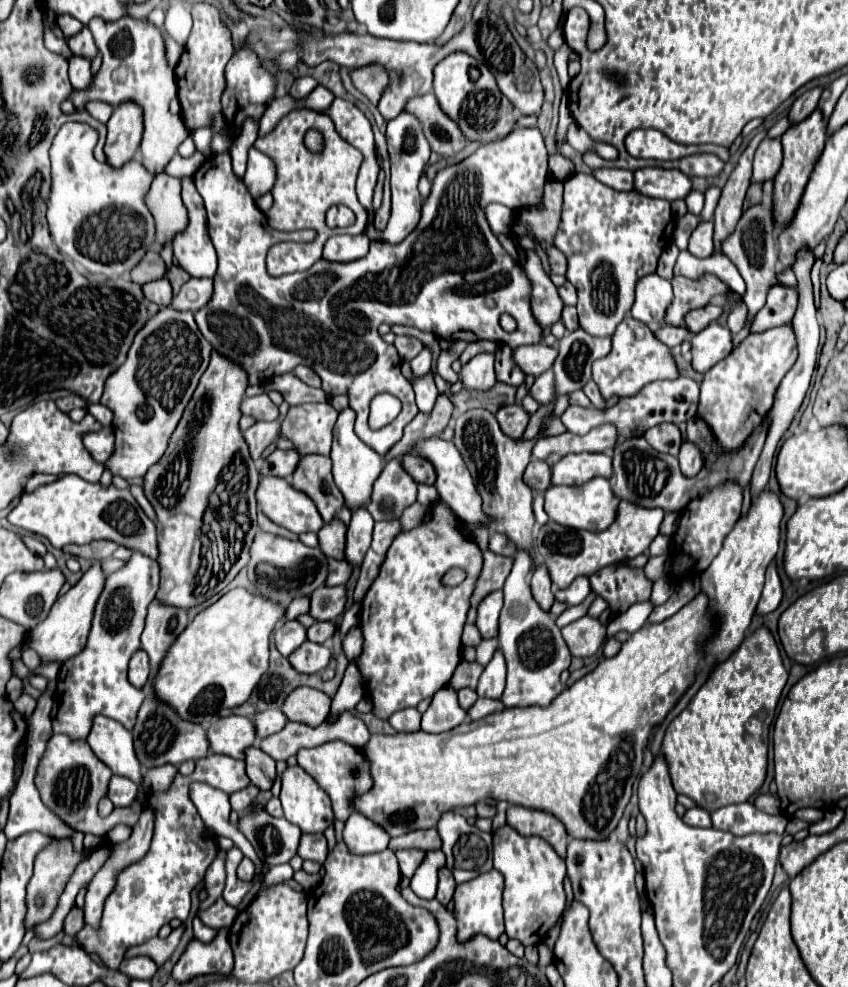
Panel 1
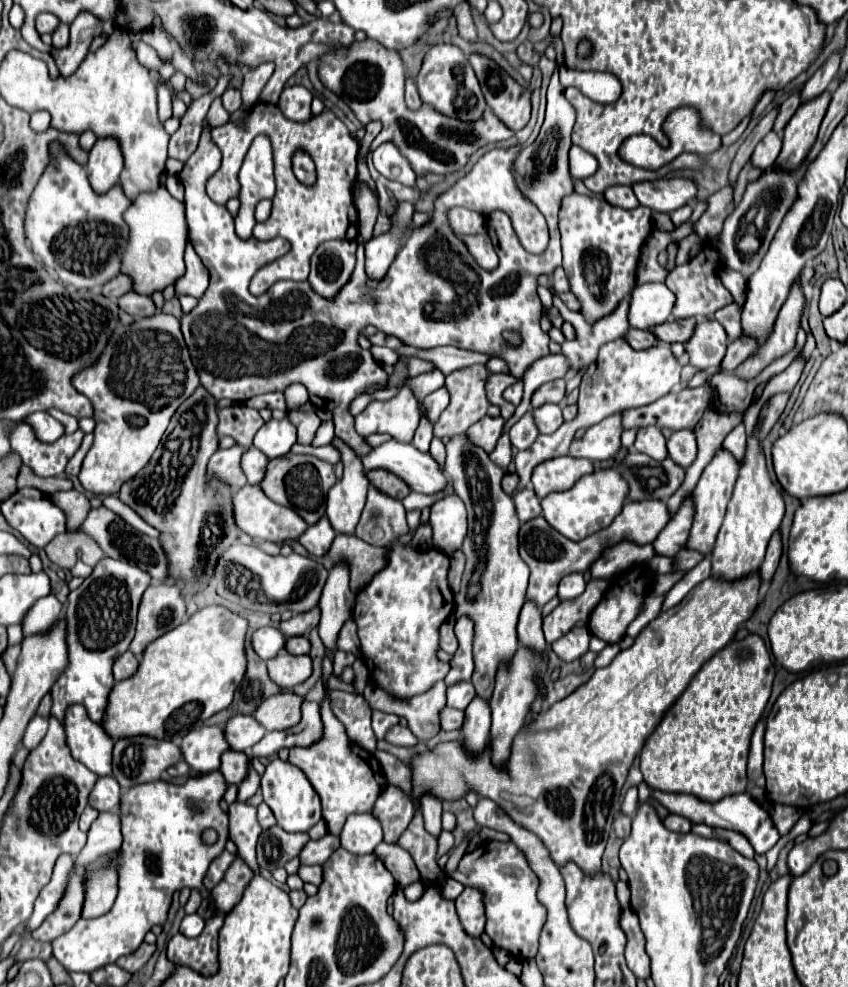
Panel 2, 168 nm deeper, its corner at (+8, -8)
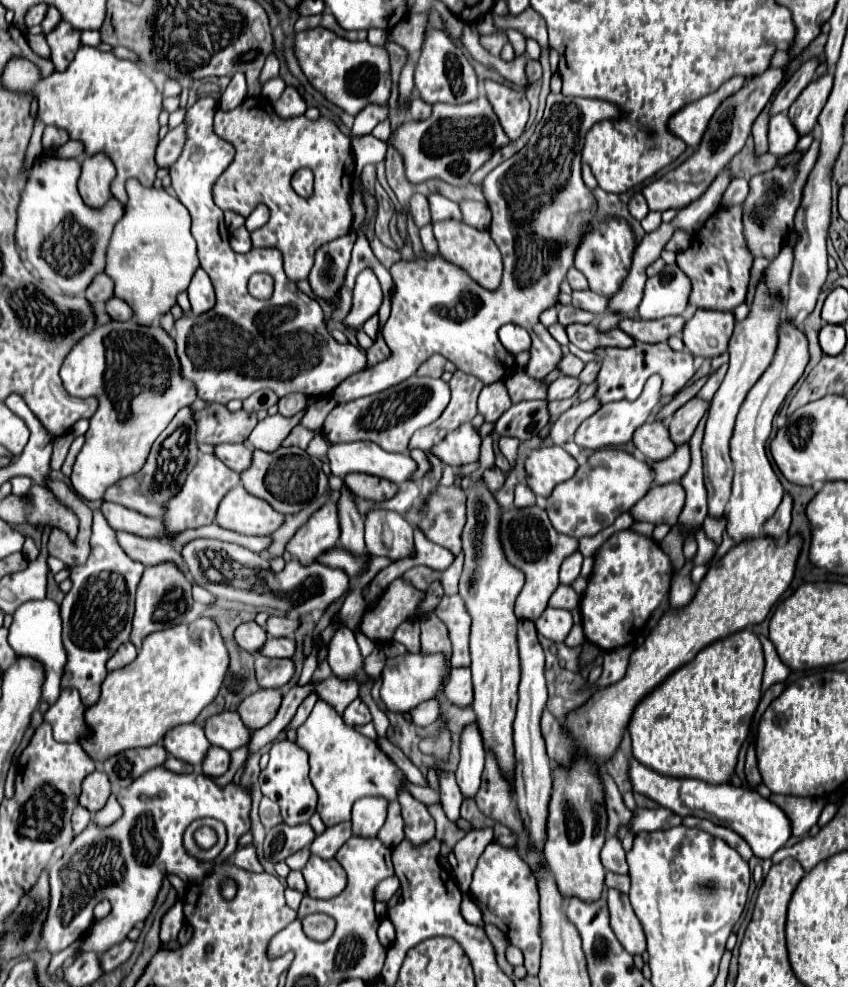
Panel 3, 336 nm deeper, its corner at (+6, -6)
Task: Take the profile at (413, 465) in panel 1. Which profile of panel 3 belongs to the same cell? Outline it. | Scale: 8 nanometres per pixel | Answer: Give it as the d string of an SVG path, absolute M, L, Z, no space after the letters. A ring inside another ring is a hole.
M348 474L344 478L344 484L350 488L354 496L370 498L374 502L390 500L398 492L398 486L394 482L388 482L372 474Z

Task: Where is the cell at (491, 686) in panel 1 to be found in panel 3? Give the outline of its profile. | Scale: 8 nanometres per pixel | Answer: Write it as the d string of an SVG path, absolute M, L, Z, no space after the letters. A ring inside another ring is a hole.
M476 722L464 726L460 736L460 764L456 770L456 782L464 796L474 796L480 786L484 770L484 740Z

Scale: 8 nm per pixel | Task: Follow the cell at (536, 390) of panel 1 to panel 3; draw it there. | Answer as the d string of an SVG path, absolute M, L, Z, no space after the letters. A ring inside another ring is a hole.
M558 376L548 386L548 400L564 400L564 398L570 398L578 388L580 388L580 380L578 378Z

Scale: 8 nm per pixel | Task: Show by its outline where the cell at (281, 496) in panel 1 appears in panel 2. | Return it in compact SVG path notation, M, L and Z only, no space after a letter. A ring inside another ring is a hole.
M246 484L232 496L232 510L234 510L234 522L238 530L250 534L256 540L268 540L268 542L280 542L286 538L298 540L298 536L306 530L306 522L290 508L274 504L258 486Z

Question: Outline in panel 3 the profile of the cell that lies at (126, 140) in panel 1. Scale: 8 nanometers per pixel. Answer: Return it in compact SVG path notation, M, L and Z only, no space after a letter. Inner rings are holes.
M94 154L86 156L82 160L82 176L78 180L78 190L84 202L88 206L100 208L104 202L108 202L110 194L110 184L116 176L116 168L112 166L112 160L104 154Z

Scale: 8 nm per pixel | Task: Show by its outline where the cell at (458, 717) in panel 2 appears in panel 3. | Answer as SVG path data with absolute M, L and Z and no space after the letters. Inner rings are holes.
M432 698L428 702L422 702L416 710L412 710L412 722L418 724L418 726L430 726L432 722L436 722L440 718L440 710L442 708L442 702Z

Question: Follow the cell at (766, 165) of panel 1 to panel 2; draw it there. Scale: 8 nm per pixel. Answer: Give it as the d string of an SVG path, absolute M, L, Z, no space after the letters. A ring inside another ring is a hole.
M774 130L768 132L768 134L764 136L764 140L758 142L758 146L756 146L754 154L752 154L754 166L766 170L768 166L774 164L774 160L776 160L778 154L780 154L780 150L782 150L782 136L776 134Z

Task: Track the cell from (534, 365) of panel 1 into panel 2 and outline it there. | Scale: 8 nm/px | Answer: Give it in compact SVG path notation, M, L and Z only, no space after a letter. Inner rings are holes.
M548 354L540 360L536 360L524 374L524 398L522 398L520 406L516 407L514 416L506 421L503 433L508 433L512 424L515 424L532 408L530 398L532 398L534 390L540 388L540 384L564 378L568 372L570 372L570 364L568 364L566 356L562 356L562 354Z

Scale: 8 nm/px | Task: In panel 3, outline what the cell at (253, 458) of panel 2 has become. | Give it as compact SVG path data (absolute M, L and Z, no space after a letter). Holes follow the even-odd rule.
M246 444L216 446L216 456L236 472L244 472L252 464L252 450Z

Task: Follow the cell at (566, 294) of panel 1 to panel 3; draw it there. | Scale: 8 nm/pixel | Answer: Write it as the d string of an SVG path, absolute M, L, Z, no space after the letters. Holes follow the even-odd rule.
M590 290L584 292L572 292L572 306L578 306L586 312L604 312L604 306L608 304L608 298L600 298L600 294L592 294Z

